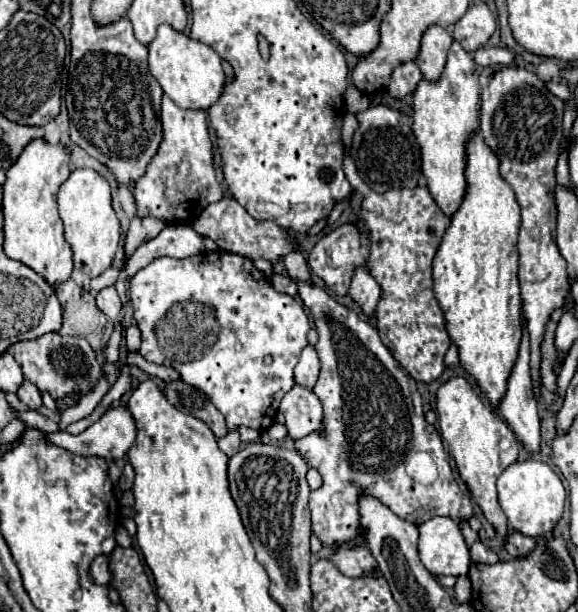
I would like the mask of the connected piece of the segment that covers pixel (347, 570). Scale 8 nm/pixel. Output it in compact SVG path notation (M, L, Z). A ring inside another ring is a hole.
M343 545L339 547L333 555L331 561L337 565L337 569L341 573L345 573L347 577L363 577L367 573L379 573L377 561L371 555L371 551L363 545L363 547L351 547L351 545Z

